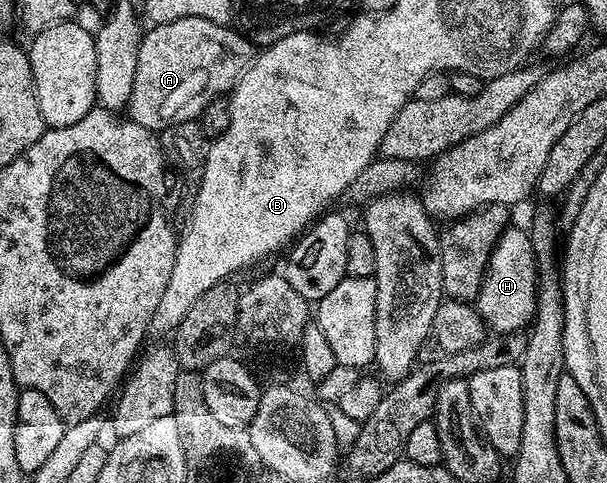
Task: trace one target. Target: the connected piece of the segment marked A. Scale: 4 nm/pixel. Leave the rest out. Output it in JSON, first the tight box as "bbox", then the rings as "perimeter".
{"bbox":[127,16,253,132],"perimeter":[[[189,16],[150,28],[139,44],[133,94],[130,95],[127,114],[135,124],[154,132],[163,131],[177,122],[198,119],[210,102],[230,93],[253,59],[253,45],[242,32],[207,18]]]}

